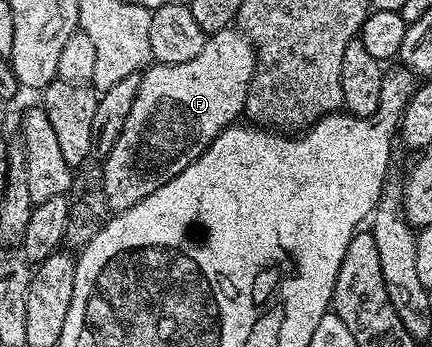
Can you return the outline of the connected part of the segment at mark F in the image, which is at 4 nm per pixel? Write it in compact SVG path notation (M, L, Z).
M234 27L226 28L220 32L210 33L205 42L205 46L201 50L201 54L197 54L197 58L189 58L189 62L181 62L180 64L152 63L141 75L141 86L137 90L137 98L133 98L133 110L129 110L129 118L125 118L125 126L120 130L113 150L102 161L103 172L101 171L101 179L103 181L103 189L107 195L108 209L115 214L124 212L124 210L133 207L137 202L141 202L149 194L153 194L153 190L165 186L165 182L177 178L177 174L184 172L226 128L232 127L238 121L235 120L238 116L242 117L244 115L247 106L247 91L251 85L251 79L254 73L255 48L245 39L242 32L236 30Z

